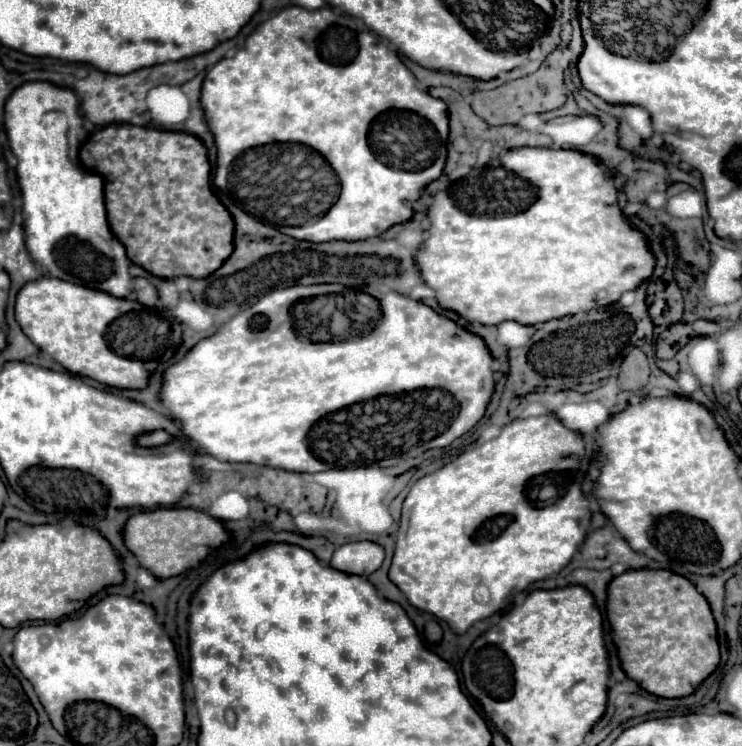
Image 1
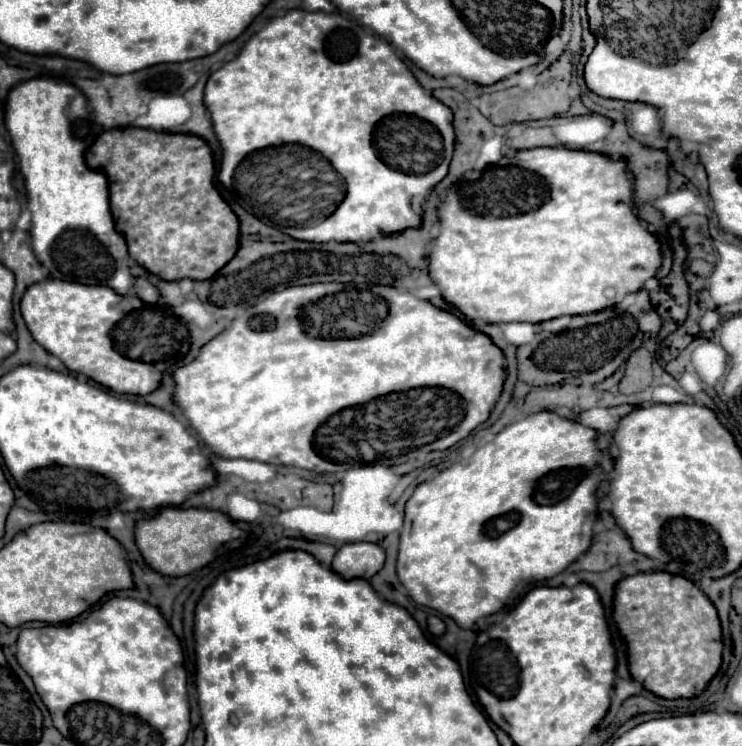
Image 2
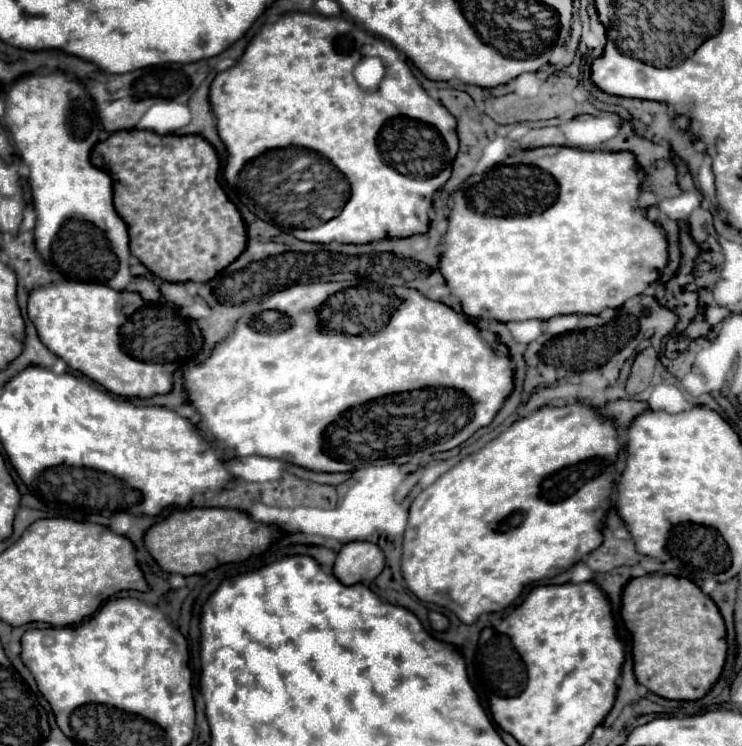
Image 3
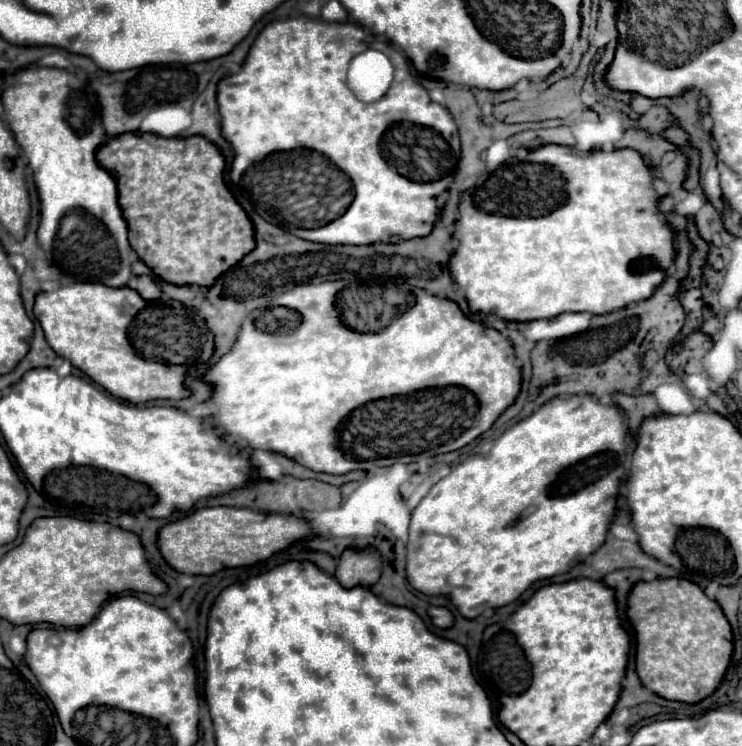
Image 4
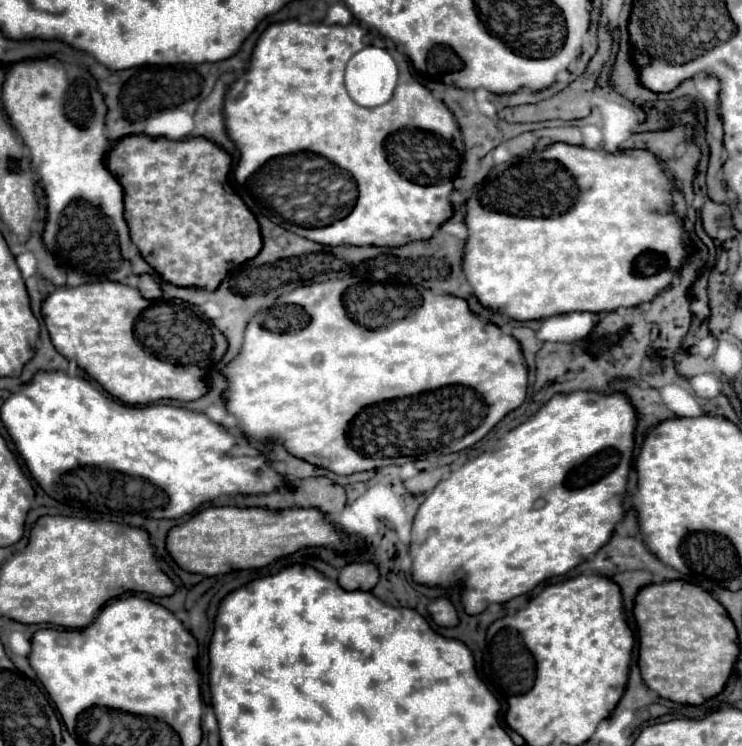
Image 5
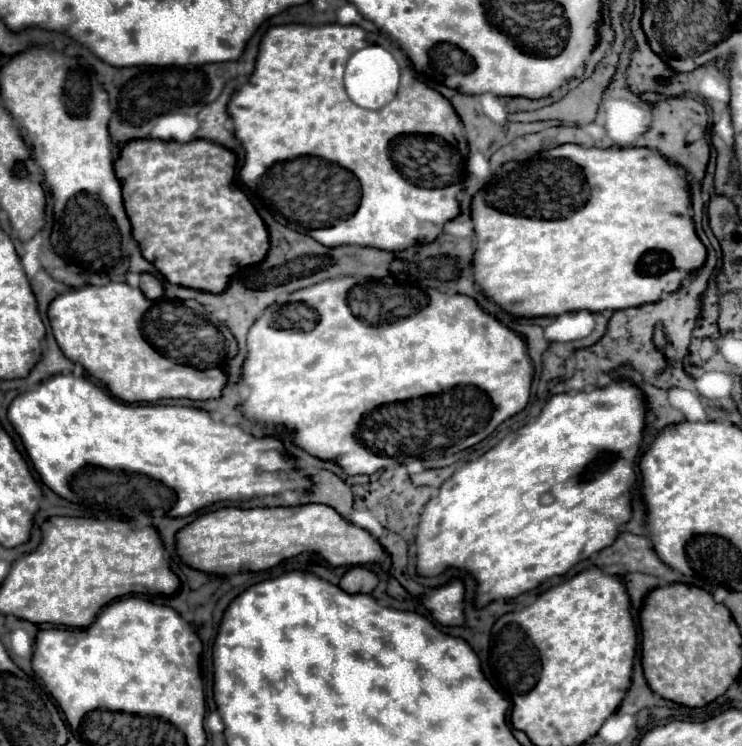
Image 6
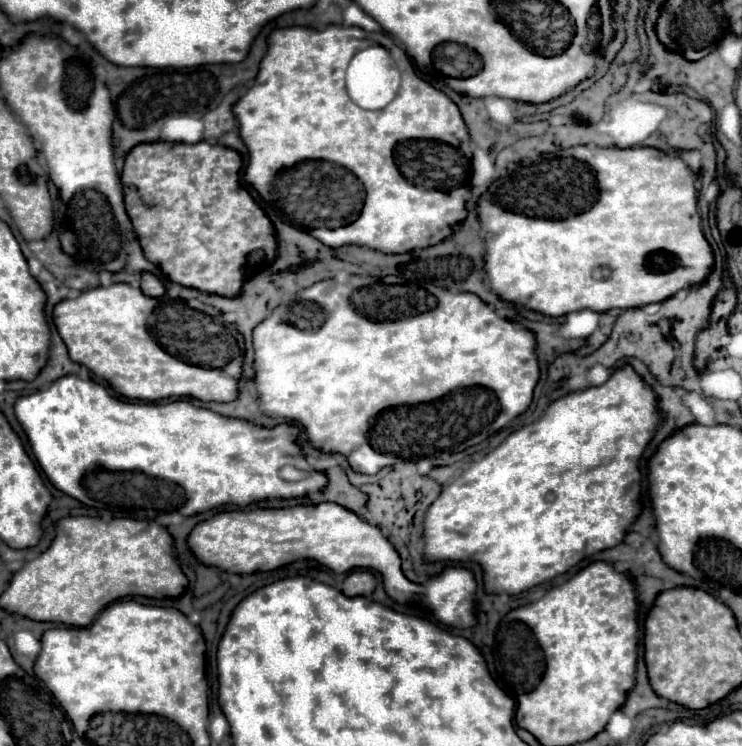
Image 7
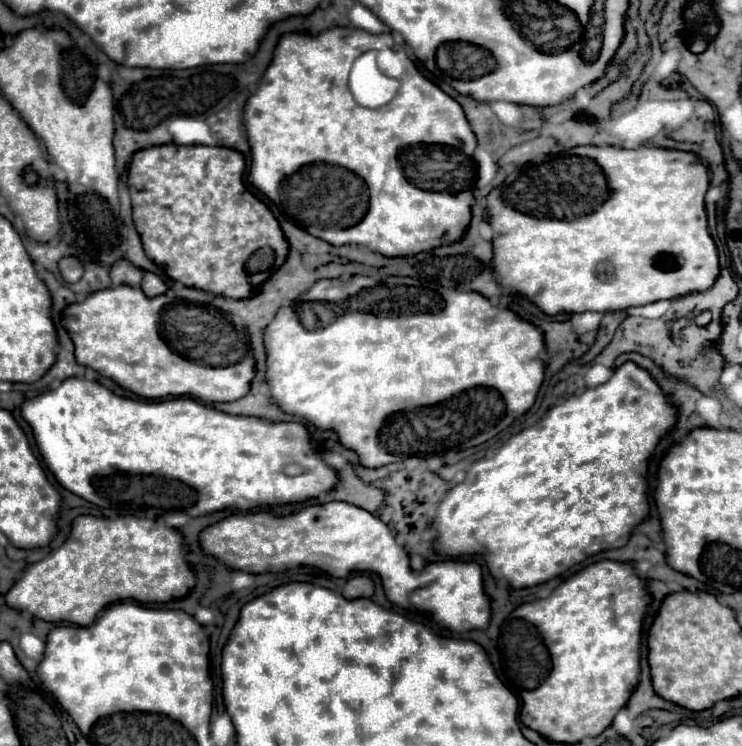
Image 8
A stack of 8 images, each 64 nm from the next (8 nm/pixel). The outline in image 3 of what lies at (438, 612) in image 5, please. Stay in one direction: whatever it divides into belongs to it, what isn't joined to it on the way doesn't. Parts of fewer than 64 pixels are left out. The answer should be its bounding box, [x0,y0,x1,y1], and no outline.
[428,612,448,632]

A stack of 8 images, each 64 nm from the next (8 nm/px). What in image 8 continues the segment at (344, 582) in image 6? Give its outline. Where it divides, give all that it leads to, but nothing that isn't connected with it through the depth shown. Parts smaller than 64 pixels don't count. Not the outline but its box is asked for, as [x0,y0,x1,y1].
[342,574,374,598]

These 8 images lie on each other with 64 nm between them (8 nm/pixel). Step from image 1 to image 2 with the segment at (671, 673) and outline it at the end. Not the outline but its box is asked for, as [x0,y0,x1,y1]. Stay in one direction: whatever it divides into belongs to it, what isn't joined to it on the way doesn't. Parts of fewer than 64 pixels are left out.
[612,572,722,698]

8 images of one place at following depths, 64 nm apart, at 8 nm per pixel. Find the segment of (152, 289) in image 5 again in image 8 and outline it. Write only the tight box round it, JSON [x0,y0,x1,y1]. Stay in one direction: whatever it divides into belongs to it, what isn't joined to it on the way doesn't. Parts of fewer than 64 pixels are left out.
[142,272,166,296]

